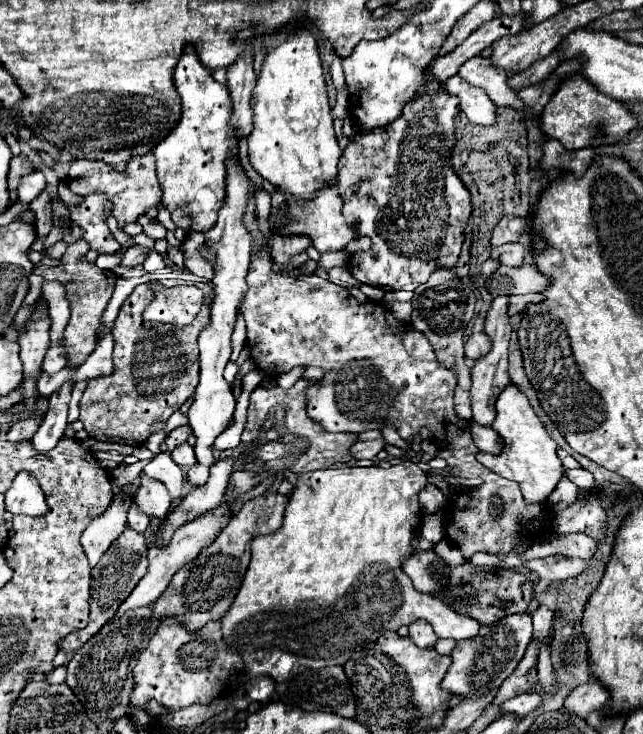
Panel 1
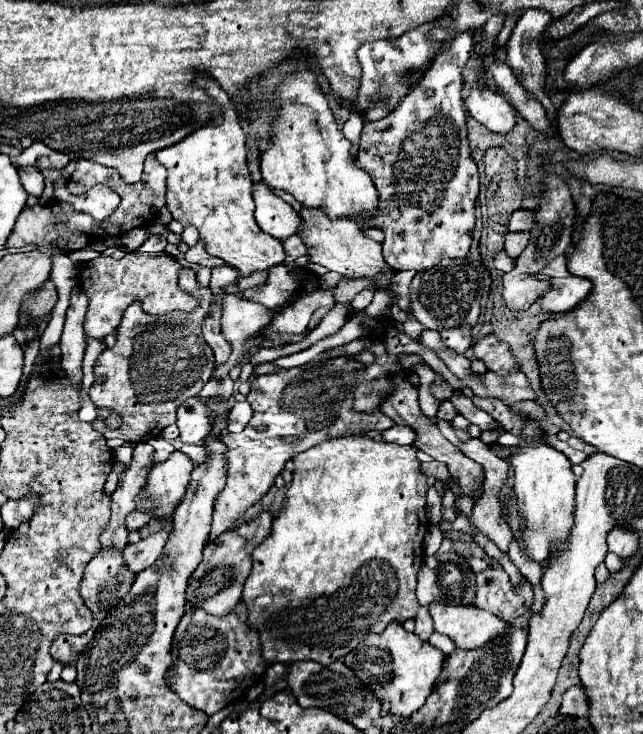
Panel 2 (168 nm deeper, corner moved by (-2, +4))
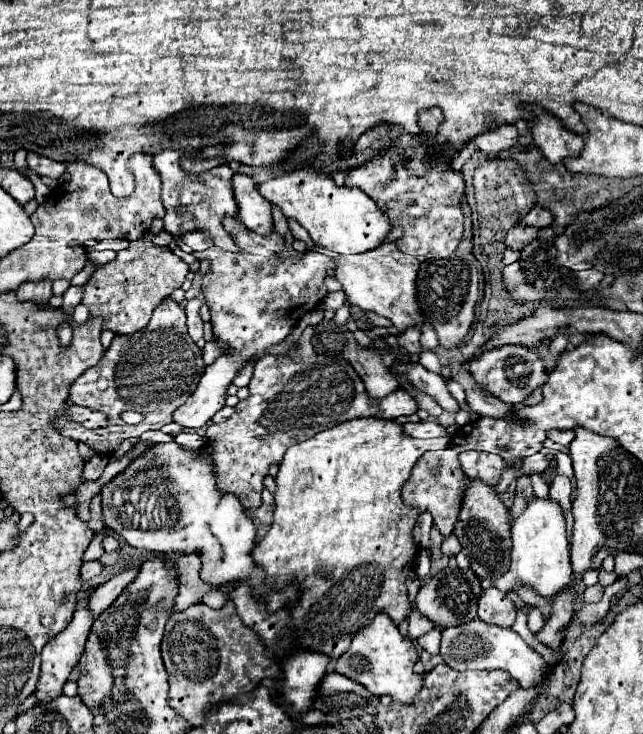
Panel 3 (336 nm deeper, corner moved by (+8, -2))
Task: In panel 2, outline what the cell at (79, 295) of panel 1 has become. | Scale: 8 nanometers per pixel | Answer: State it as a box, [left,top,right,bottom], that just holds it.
[79,250,197,340]

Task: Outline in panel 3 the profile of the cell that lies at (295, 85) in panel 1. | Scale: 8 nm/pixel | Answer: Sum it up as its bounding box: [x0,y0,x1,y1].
[257,158,391,254]

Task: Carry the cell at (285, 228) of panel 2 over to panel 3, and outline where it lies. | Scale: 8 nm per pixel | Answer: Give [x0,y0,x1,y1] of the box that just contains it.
[233,174,273,236]

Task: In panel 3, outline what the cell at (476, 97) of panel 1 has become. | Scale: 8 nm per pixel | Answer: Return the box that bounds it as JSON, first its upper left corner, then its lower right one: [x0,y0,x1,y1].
[473,124,517,154]

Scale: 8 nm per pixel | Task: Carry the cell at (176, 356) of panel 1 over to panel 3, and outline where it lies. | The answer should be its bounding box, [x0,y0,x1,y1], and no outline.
[67,298,203,454]

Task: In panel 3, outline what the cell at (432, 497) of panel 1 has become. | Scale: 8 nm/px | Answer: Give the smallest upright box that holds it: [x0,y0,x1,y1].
[441,534,461,556]

